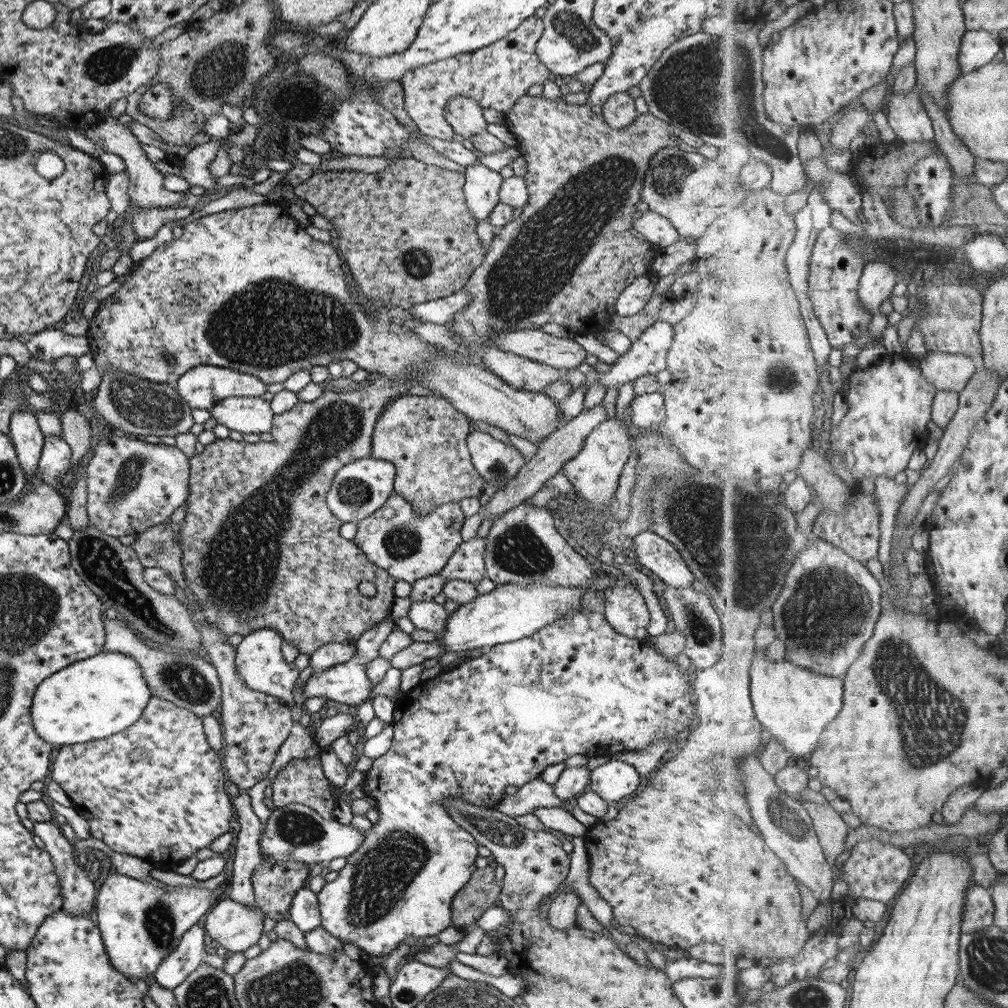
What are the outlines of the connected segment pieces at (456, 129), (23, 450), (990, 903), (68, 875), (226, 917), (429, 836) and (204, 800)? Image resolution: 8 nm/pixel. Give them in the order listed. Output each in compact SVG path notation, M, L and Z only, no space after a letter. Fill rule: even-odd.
M455 97L447 101L443 111L455 140L465 145L469 144L469 137L486 132L487 123L481 116L482 109L471 98Z
M29 408L12 414L8 427L17 462L24 477L29 480L35 469L38 468L44 441L44 434L39 430L35 411Z
M973 884L968 888L962 920L962 932L977 933L994 924L996 906L991 889Z
M53 822L32 823L32 832L42 840L44 849L50 854L50 859L53 861L54 873L59 881L60 895L63 897L61 909L71 916L87 917L88 912L91 912L91 908L94 906L95 888L93 879L87 877L86 866L76 858L72 842L63 837L59 826Z
M224 895L205 916L203 929L228 954L242 953L261 936L264 917L256 906L246 906Z
M588 610L569 612L565 618L555 620L553 624L543 626L535 634L524 636L485 649L478 657L457 665L446 672L440 672L426 681L420 682L408 692L401 693L394 704L392 719L388 722L392 728L392 739L387 752L372 760L372 767L363 773L361 786L366 796L370 796L376 804L377 821L367 825L365 840L349 856L343 868L338 871L334 880L326 882L316 893L320 926L331 936L337 937L342 944L350 942L361 952L368 954L387 955L395 950L405 938L422 939L435 936L452 924L452 900L471 878L476 869L474 862L477 855L477 842L463 827L451 822L442 802L446 798L460 798L481 808L496 808L505 795L505 786L523 786L526 782L540 776L546 766L563 762L574 754L591 756L615 755L615 752L640 751L651 743L661 739L680 738L695 722L696 714L692 698L691 676L693 671L681 671L675 661L663 658L647 640L632 639L617 634L610 628L602 613Z
M156 696L149 697L139 718L121 732L99 740L61 746L53 758L49 776L71 799L72 807L87 822L93 838L101 840L113 852L143 859L159 870L172 871L196 850L209 848L212 840L234 826L221 755L207 745L201 719Z

